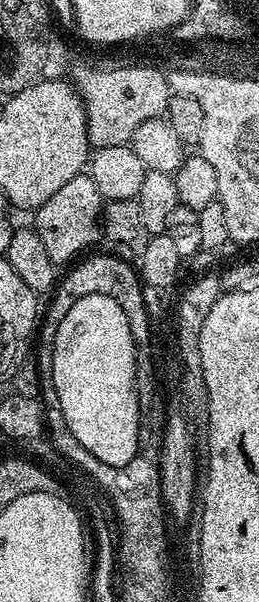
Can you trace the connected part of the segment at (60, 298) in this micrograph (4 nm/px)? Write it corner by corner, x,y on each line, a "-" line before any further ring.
93,252
88,255
89,266
82,266
80,262
77,262
66,269
70,269
66,274
64,271
63,277
55,287
55,293
48,299
48,301
50,300
49,307
46,310
44,307
43,317
39,322
39,334
42,334
45,340
35,344
35,354
43,354
43,368
45,370
53,370
53,343
51,339
54,332
59,328
59,324
63,324
63,316
67,316
67,311
71,309
71,304
75,304
75,300
79,300
88,294
110,294
117,301
119,308
123,308
123,312
127,312
127,320
133,329
133,342
138,347
151,340
149,310
145,307
144,292
146,293
146,291
143,289
138,271
134,267
132,270
129,267
132,265
126,259
119,258
112,252
96,253

